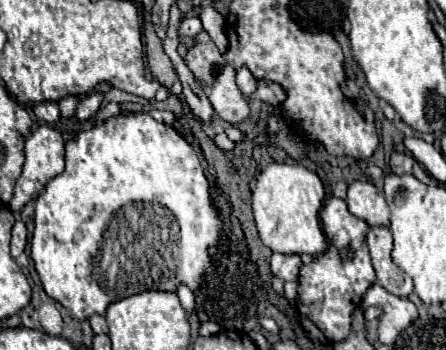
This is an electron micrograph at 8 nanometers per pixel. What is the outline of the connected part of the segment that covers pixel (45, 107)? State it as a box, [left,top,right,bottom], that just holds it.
[33,102,59,124]

